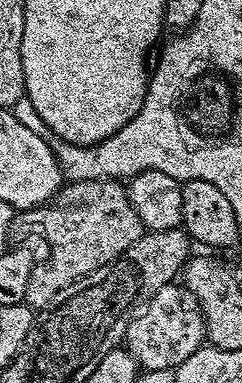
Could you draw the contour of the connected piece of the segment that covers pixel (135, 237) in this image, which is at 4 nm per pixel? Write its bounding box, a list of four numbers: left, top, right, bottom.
[17,180,145,310]

